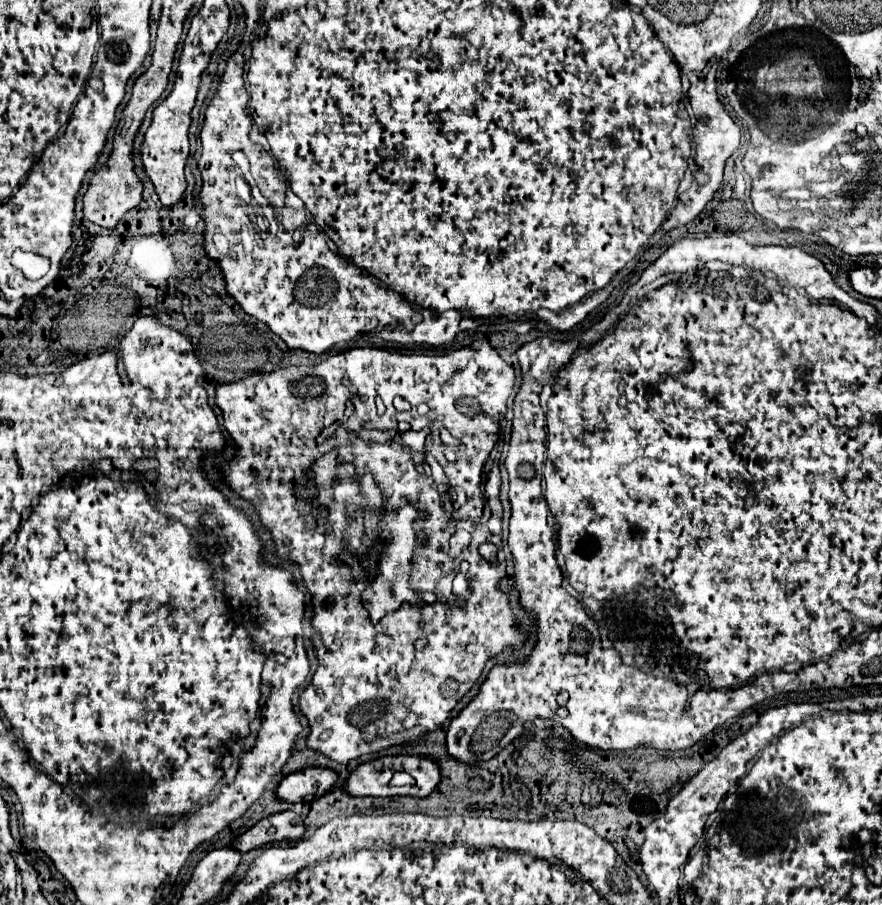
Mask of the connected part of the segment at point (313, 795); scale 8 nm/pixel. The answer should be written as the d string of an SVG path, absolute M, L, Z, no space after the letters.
M304 768L300 772L288 774L276 794L284 802L310 802L326 794L338 780L338 772L328 768Z

